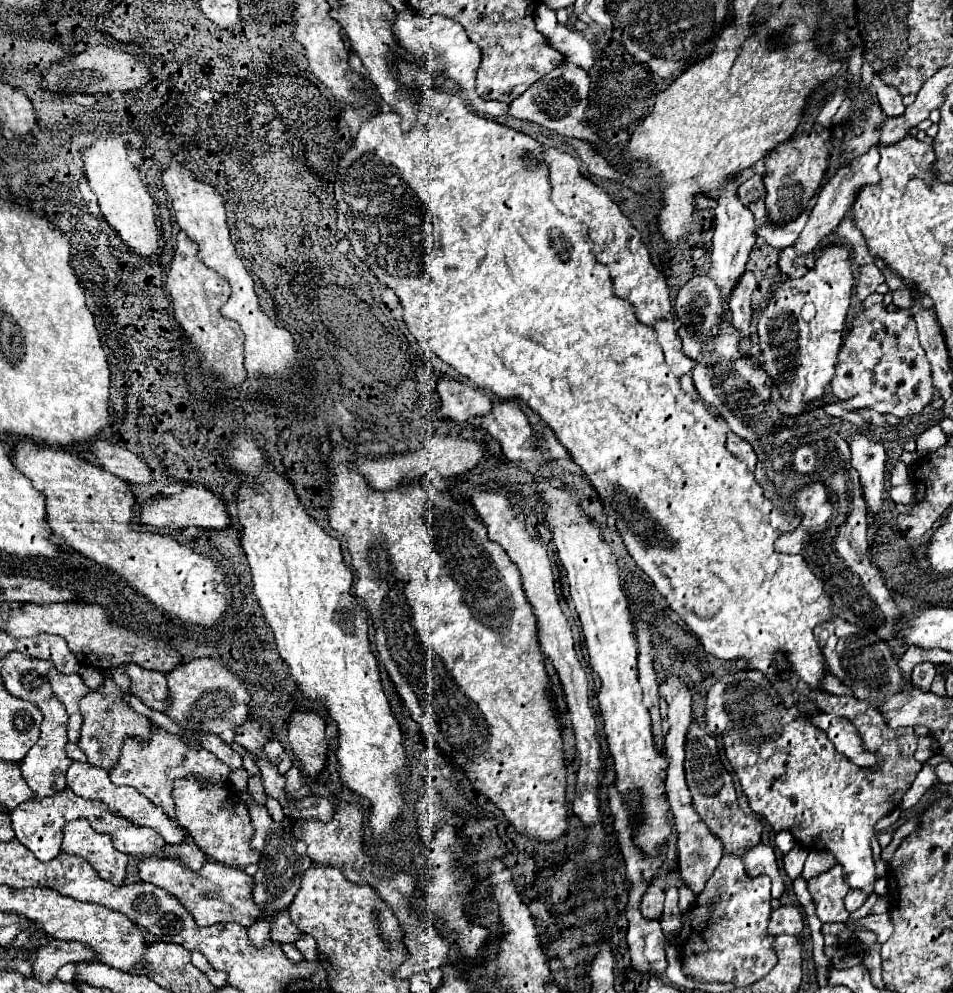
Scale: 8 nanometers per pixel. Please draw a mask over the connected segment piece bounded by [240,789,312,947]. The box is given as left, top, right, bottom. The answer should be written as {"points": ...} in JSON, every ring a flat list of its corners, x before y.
{"points":[[248,789,240,791,240,797,244,799,244,803,248,805,248,813,252,819,252,827,254,827,254,837,252,837,252,847,260,851,260,869,254,875,254,889,252,889,252,899,256,905,262,905,262,913,260,917,254,921,252,927,248,927,248,939,254,947,264,947,268,945,270,939,270,925,274,921,274,915,278,915,280,911,288,909,290,903,294,901,298,889,300,889,300,881,302,875,306,873,306,869,312,867,310,857,306,855,306,845,304,841,298,841,288,827,282,827,280,823,272,821,266,807,258,805,258,801,254,801,254,797,250,795]]}

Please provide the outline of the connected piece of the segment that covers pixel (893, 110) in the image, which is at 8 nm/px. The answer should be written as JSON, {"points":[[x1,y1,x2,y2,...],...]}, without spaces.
{"points":[[878,75,872,77,872,85,874,85,874,89,876,89,880,107,882,107,882,111,884,111,888,117,896,117,896,115,902,115,902,113,904,113,906,107,902,105,902,95,898,93,896,87,886,85]]}

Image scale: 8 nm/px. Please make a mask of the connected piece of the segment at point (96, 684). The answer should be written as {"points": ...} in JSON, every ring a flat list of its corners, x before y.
{"points":[[82,667,78,671,78,675,88,685,90,691,100,691,104,687,104,675,98,669,94,669,94,667]]}

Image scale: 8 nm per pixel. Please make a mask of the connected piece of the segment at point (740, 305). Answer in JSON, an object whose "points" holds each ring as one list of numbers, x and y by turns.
{"points":[[746,271,732,297,730,297,730,323,734,325,734,329,738,329,742,333,742,349,746,349,746,353,752,351,752,341,750,341,750,317,752,317,752,309,750,309,750,295,756,287,756,279,750,271]]}

